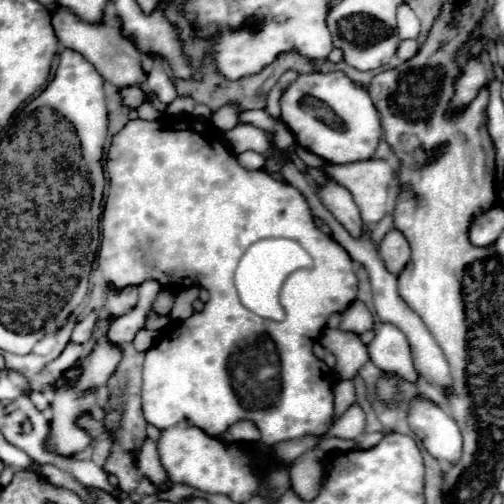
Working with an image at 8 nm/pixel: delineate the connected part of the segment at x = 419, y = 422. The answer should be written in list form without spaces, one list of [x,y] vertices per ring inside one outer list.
[[[416,396],[408,404],[408,424],[434,458],[448,464],[460,460],[462,434],[446,408]]]

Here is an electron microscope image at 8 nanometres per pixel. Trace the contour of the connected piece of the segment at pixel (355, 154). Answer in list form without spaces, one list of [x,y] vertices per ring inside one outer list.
[[[340,70],[300,74],[284,90],[280,108],[282,122],[286,122],[294,134],[296,144],[308,148],[330,164],[348,164],[372,158],[382,136],[378,112],[368,96],[368,90],[354,84]]]

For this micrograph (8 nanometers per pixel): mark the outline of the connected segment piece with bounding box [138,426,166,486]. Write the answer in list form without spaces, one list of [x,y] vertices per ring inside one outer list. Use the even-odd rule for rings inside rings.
[[[150,426],[148,428],[148,440],[140,446],[140,452],[138,452],[138,470],[150,478],[156,486],[162,486],[166,484],[166,472],[160,464],[160,458],[158,458],[158,452],[156,452],[156,440],[160,436],[160,430]]]

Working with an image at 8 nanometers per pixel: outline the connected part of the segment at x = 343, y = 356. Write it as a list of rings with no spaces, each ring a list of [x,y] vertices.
[[[326,328],[322,332],[320,344],[336,356],[336,372],[340,380],[356,378],[358,370],[368,362],[368,348],[362,344],[360,336],[354,332],[344,332],[340,328]]]

